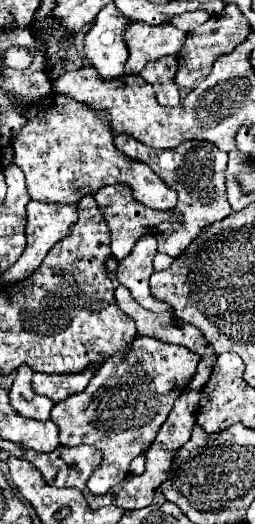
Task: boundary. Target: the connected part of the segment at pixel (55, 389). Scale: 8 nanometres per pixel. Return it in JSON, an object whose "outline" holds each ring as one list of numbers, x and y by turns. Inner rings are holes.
{"outline":[[88,369,84,373,74,373,74,375,34,373,32,387,34,387,34,393,46,395,54,403,58,403,58,401,62,401,62,399,66,399,66,397,70,397,74,393,82,393,94,373,96,371,92,371,92,369]]}

